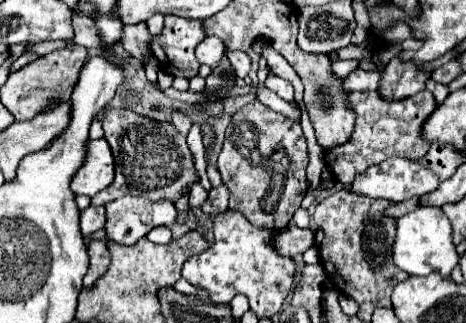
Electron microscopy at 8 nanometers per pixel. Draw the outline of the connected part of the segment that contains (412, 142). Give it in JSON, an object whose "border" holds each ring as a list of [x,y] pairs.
{"border":[[[425,89],[399,102],[387,102],[379,96],[379,92],[351,92],[349,106],[349,110],[355,112],[355,130],[351,138],[341,146],[325,150],[325,164],[341,184],[349,186],[359,172],[387,158],[401,156],[409,160],[421,160],[427,154],[431,142],[421,136],[421,128],[429,114],[433,114],[437,108],[437,102],[429,90]]]}

